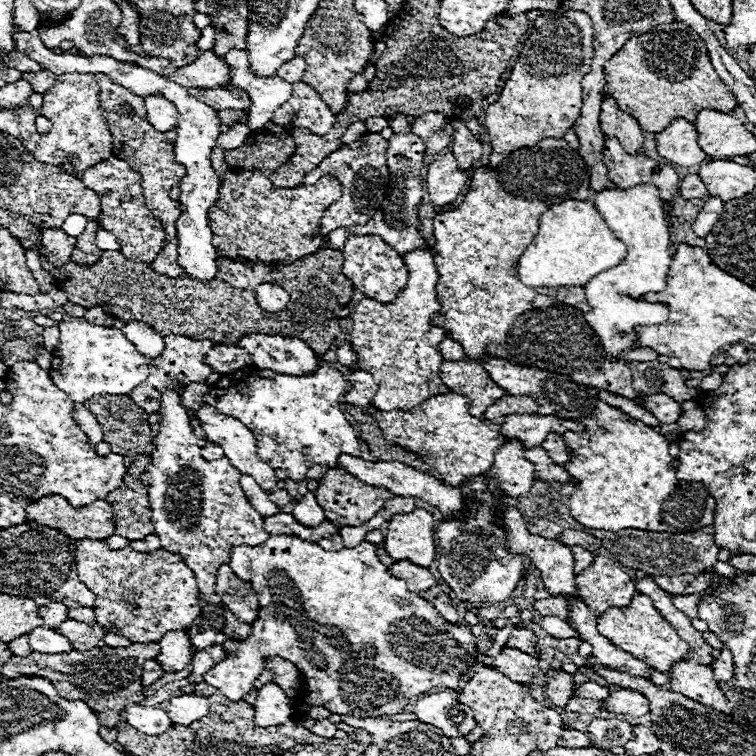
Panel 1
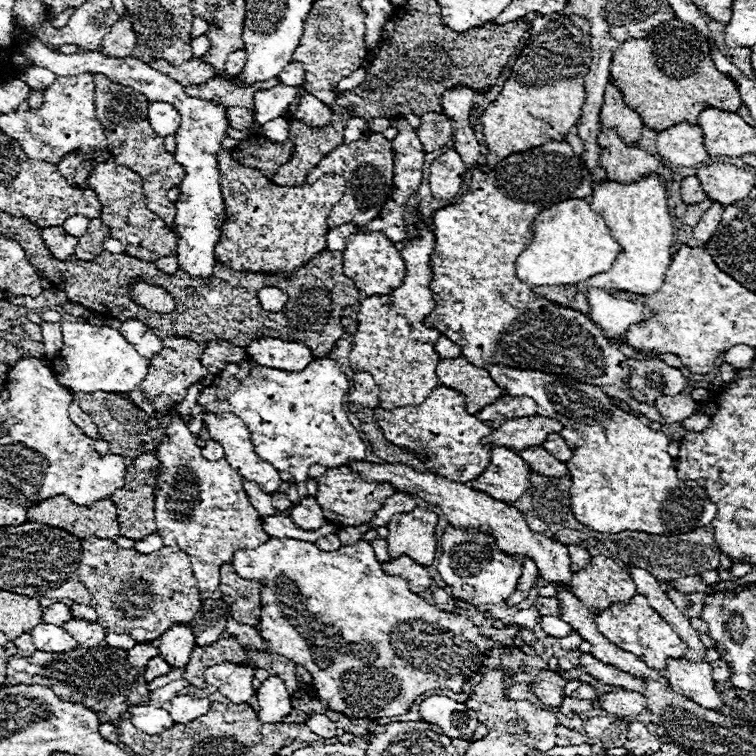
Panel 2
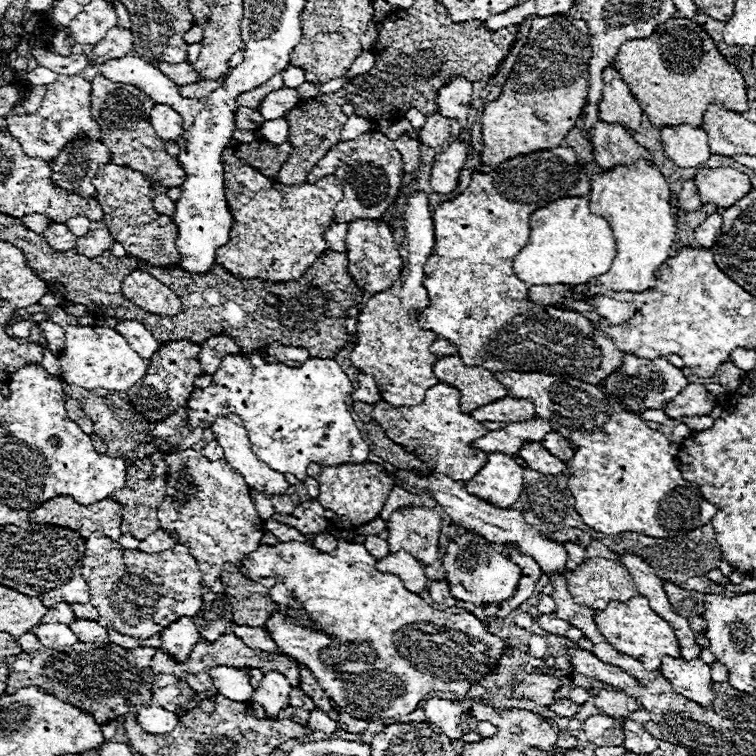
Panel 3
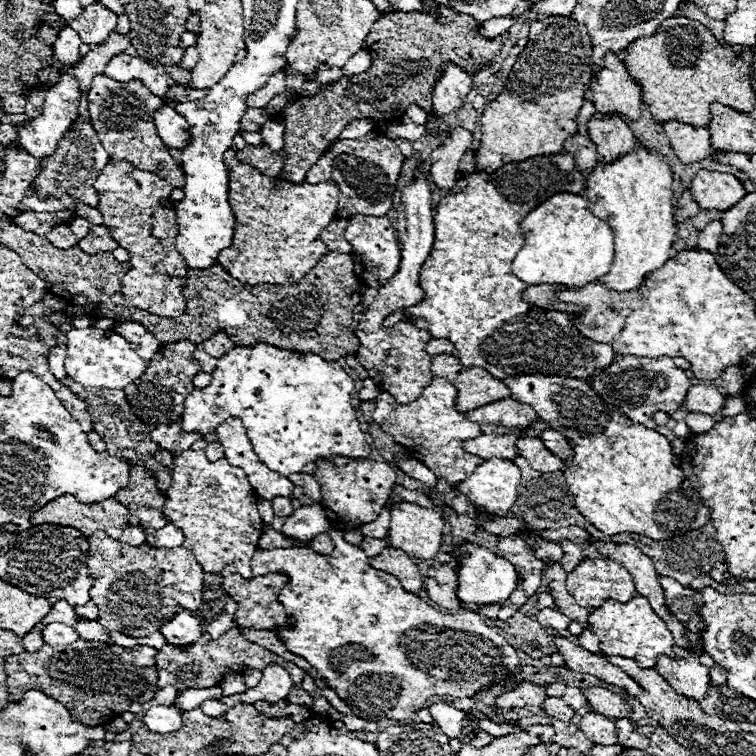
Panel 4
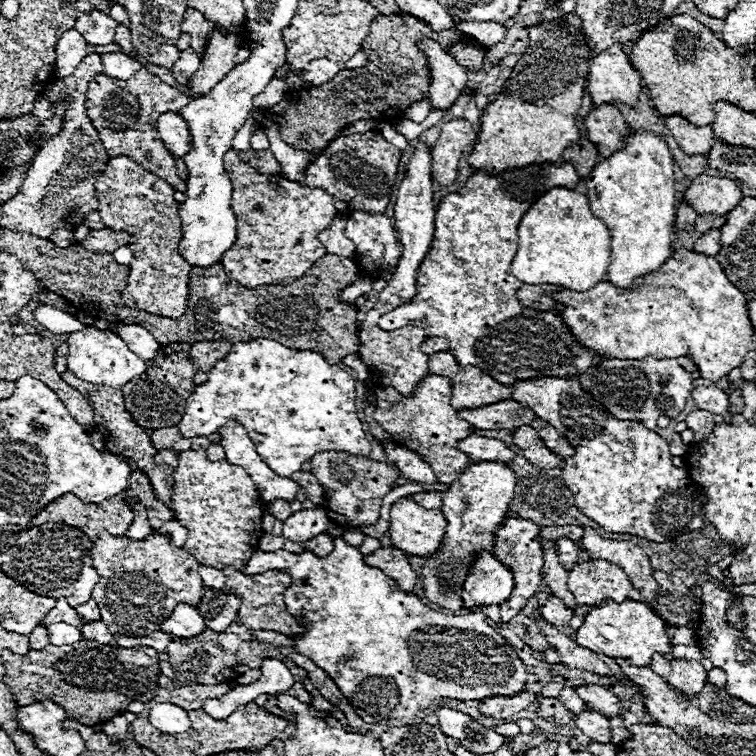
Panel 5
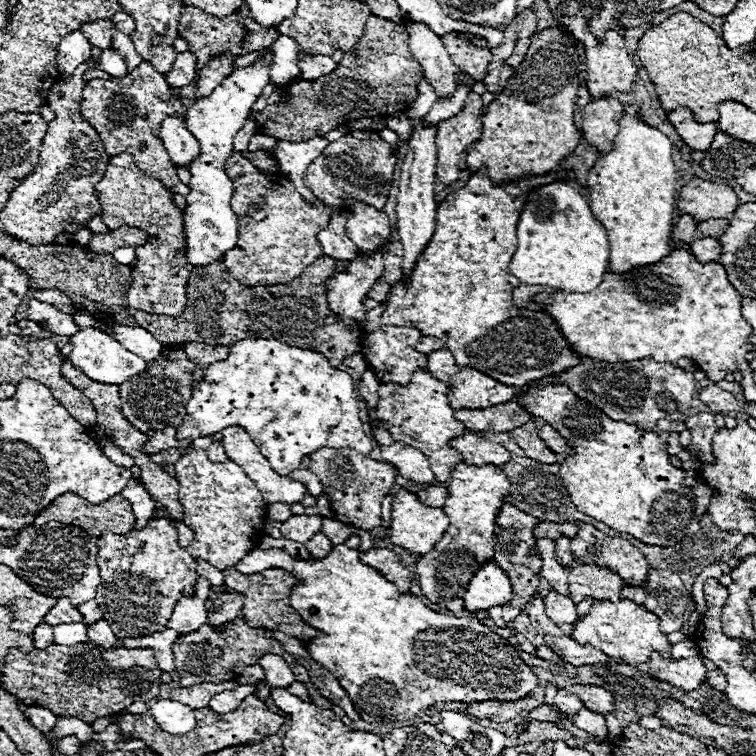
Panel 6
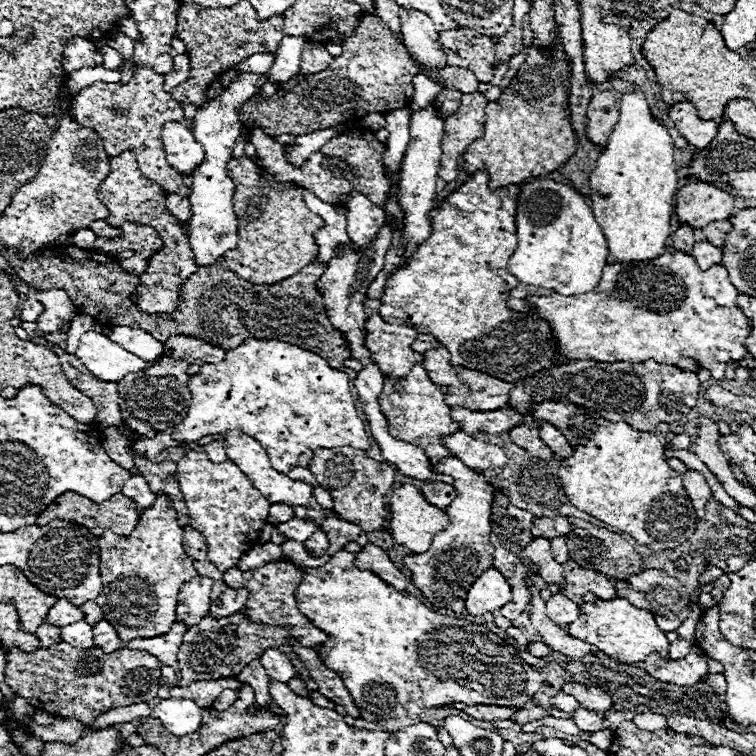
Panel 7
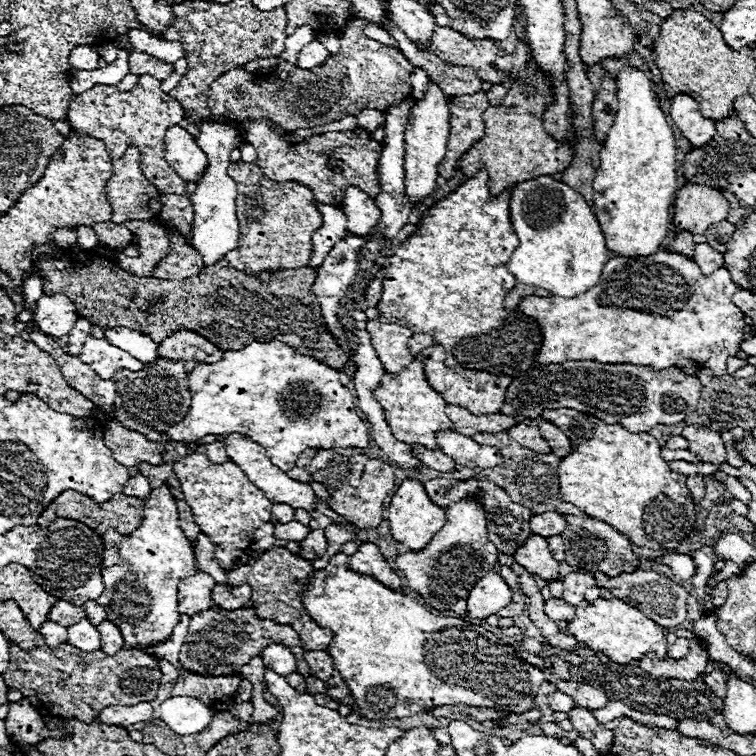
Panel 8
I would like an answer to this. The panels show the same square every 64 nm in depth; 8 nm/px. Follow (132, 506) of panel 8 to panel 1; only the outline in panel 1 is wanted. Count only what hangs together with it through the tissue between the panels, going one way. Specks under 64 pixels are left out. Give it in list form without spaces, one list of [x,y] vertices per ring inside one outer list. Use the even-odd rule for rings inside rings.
[[[44,496],[36,502],[32,502],[28,508],[26,508],[26,514],[28,514],[28,520],[30,522],[40,522],[42,526],[52,526],[56,530],[60,530],[62,534],[66,534],[68,538],[72,540],[84,540],[84,538],[98,538],[98,540],[104,540],[106,536],[112,534],[114,530],[114,516],[112,516],[112,508],[106,500],[100,500],[100,502],[94,502],[92,506],[82,506],[82,508],[74,508],[70,506],[64,498],[60,496]]]

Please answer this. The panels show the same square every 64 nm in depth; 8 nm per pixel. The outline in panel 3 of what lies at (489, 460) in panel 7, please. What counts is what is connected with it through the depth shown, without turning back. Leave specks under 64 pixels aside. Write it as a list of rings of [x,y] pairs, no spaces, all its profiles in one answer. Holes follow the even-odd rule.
[[[532,418],[528,422],[510,422],[502,430],[488,432],[484,438],[478,438],[472,446],[492,454],[496,450],[504,454],[518,454],[524,442],[542,442],[544,436],[552,432],[552,422],[544,418]]]

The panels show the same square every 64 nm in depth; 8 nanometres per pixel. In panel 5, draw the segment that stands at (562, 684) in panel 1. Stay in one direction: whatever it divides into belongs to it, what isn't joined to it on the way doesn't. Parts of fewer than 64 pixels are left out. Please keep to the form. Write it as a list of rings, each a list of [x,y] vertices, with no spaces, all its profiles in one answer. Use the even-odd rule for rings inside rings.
[[[524,690],[524,694],[516,694],[516,696],[508,696],[508,698],[488,698],[484,700],[484,704],[480,706],[480,712],[484,716],[492,716],[492,718],[510,718],[512,714],[520,712],[520,710],[526,710],[532,702],[536,702],[536,694],[530,692],[530,690]]]

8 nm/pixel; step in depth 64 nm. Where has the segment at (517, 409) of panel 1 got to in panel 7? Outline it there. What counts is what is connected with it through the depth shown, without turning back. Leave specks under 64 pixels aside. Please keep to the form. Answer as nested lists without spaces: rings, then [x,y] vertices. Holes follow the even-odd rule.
[[[452,406],[452,418],[460,424],[460,430],[474,434],[474,432],[486,432],[486,434],[500,434],[512,430],[512,426],[518,426],[524,422],[524,414],[518,410],[506,406],[498,410],[488,412],[472,412],[468,408]]]

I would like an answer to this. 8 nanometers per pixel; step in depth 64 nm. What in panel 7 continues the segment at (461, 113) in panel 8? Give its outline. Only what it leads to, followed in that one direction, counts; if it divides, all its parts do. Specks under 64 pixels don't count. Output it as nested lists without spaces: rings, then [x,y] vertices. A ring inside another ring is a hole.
[[[472,92],[462,96],[460,108],[446,118],[444,122],[444,138],[442,138],[442,160],[438,168],[438,176],[444,182],[454,182],[458,160],[462,158],[468,144],[482,138],[484,134],[484,108],[486,98],[482,92]]]

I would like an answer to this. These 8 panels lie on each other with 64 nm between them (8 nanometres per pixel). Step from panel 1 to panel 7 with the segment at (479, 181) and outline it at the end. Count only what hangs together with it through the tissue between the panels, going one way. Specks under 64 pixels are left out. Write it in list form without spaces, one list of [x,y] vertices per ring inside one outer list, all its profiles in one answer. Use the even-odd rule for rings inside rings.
[[[484,170],[474,172],[464,186],[450,194],[450,200],[440,202],[438,208],[432,210],[432,234],[424,244],[420,244],[408,264],[402,264],[402,268],[388,278],[380,306],[380,316],[384,322],[412,326],[420,334],[432,334],[438,338],[452,354],[454,366],[480,370],[510,384],[560,364],[554,358],[558,346],[550,324],[540,316],[530,320],[530,314],[508,308],[508,294],[518,284],[518,280],[508,272],[506,264],[518,246],[516,206],[520,190],[522,184],[492,190],[488,186],[488,174],[484,174]]]

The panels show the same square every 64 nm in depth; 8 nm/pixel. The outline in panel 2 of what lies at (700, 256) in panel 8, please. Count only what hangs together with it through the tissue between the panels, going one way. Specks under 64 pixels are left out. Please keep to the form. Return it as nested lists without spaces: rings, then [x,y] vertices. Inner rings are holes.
[[[712,202],[712,206],[702,214],[700,222],[694,226],[694,238],[698,238],[702,244],[706,244],[710,240],[710,236],[714,234],[714,230],[720,224],[720,216],[722,216],[724,206],[718,202]]]

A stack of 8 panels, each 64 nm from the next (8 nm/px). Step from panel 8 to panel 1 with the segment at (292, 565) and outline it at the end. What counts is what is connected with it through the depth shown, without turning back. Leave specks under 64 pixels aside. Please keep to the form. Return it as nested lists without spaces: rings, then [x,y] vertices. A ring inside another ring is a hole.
[[[220,566],[218,576],[216,576],[216,586],[214,592],[220,594],[222,602],[234,612],[234,616],[244,622],[244,624],[252,624],[258,616],[258,598],[256,592],[252,590],[250,582],[242,582],[232,570],[230,566]]]

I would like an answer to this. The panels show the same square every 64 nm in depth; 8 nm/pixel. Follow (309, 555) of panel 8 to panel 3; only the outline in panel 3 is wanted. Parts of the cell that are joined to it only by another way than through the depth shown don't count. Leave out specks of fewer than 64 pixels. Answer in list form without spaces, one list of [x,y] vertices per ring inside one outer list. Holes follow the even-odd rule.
[[[318,534],[314,540],[312,540],[312,546],[322,550],[322,552],[332,552],[336,550],[338,546],[338,540],[332,536],[332,534]]]

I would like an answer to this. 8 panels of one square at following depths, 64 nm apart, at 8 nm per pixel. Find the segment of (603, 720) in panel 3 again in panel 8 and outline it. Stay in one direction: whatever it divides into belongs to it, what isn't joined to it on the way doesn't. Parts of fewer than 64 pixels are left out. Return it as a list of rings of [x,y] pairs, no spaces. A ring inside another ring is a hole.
[[[574,708],[568,712],[568,716],[570,716],[570,720],[578,732],[596,732],[600,726],[598,720],[594,718],[594,714],[586,708]]]

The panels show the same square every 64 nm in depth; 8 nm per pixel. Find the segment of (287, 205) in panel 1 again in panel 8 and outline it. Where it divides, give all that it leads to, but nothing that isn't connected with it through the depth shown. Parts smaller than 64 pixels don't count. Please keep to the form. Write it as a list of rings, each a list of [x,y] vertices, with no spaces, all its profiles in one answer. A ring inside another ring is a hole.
[[[242,160],[230,162],[228,176],[238,184],[236,214],[240,222],[238,248],[226,254],[230,266],[248,276],[308,266],[312,258],[312,234],[322,226],[312,190],[298,182],[274,182],[264,176],[260,166]]]

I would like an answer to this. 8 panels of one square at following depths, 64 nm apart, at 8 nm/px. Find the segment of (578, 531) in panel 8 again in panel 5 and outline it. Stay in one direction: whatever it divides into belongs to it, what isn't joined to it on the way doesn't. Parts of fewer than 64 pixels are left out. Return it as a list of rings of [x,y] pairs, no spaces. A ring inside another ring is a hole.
[[[584,528],[584,536],[580,542],[576,542],[580,548],[584,548],[592,560],[602,558],[608,562],[614,562],[624,568],[628,574],[632,586],[642,594],[642,598],[648,604],[656,604],[658,588],[656,580],[652,578],[654,568],[650,564],[650,558],[644,554],[644,550],[632,542],[620,542],[620,540],[606,540],[600,538],[594,530]]]

